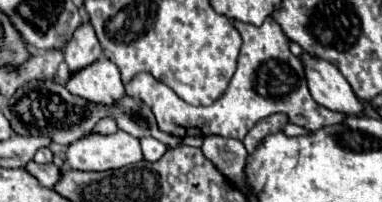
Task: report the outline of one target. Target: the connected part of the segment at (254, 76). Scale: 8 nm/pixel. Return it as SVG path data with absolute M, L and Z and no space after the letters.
M267 18L263 26L251 26L245 22L233 22L235 28L241 32L243 46L239 56L239 70L235 70L227 90L221 94L219 100L215 100L211 106L191 106L183 102L169 86L155 80L151 74L141 72L137 74L127 86L127 96L141 100L145 106L151 108L159 130L171 134L171 136L231 136L235 140L243 140L245 134L263 118L273 116L275 112L285 112L289 116L289 122L303 126L305 130L321 130L325 126L339 124L345 116L333 110L327 110L325 106L317 104L311 98L311 92L307 88L307 80L303 76L303 64L299 58L295 58L289 50L289 38L281 30L281 26Z

